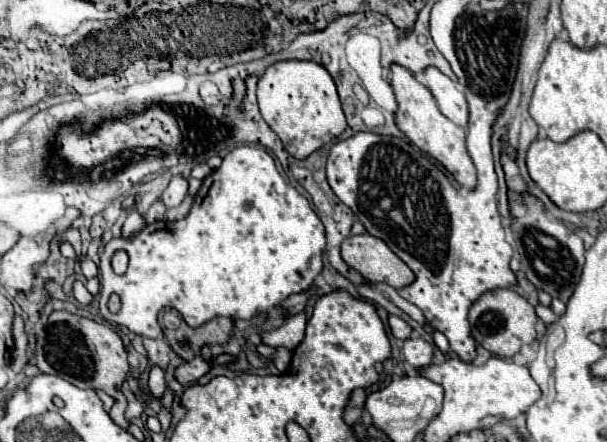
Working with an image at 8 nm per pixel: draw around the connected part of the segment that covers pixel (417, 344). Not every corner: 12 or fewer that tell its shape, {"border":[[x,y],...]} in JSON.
{"border":[[406,339],[402,353],[414,369],[432,363],[432,345]]}

